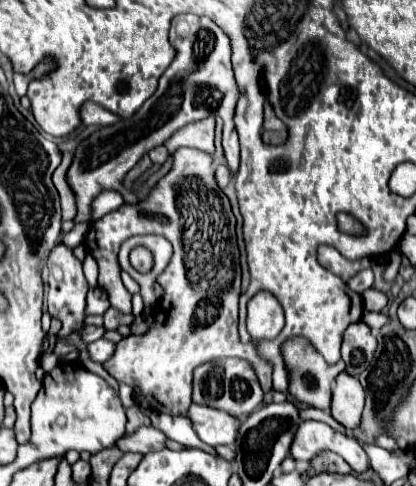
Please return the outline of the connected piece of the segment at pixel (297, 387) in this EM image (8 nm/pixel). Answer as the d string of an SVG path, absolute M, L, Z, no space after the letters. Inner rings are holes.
M291 338L283 344L283 358L291 370L291 386L289 392L299 400L307 402L315 408L327 410L331 402L331 384L339 372L345 370L345 364L339 360L337 364L327 364L324 358L316 352L310 342L305 338Z

